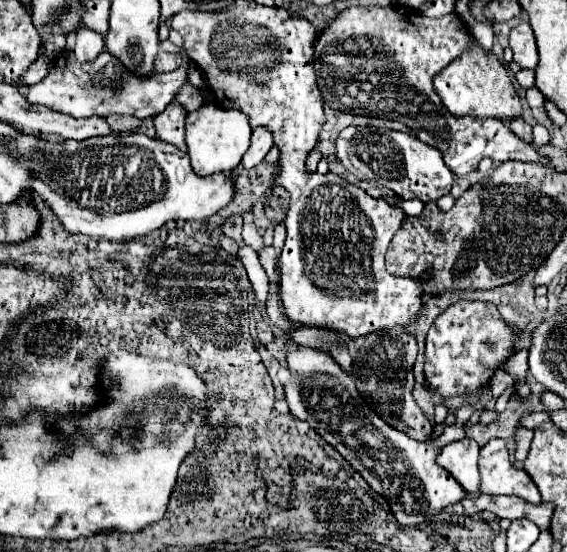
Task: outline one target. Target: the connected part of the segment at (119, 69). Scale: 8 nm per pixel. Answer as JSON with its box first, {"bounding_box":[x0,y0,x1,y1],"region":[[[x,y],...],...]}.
{"bounding_box":[28,29,189,119],"region":[[[174,29],[169,31],[169,40],[182,49],[182,65],[172,73],[156,73],[152,77],[140,79],[126,73],[124,65],[110,53],[100,53],[92,63],[78,63],[72,53],[64,53],[64,59],[58,59],[50,73],[36,85],[30,85],[28,101],[32,105],[46,105],[60,113],[72,117],[104,117],[104,115],[134,115],[138,119],[154,117],[174,101],[178,89],[188,83],[189,58],[183,46],[181,35]]]}

